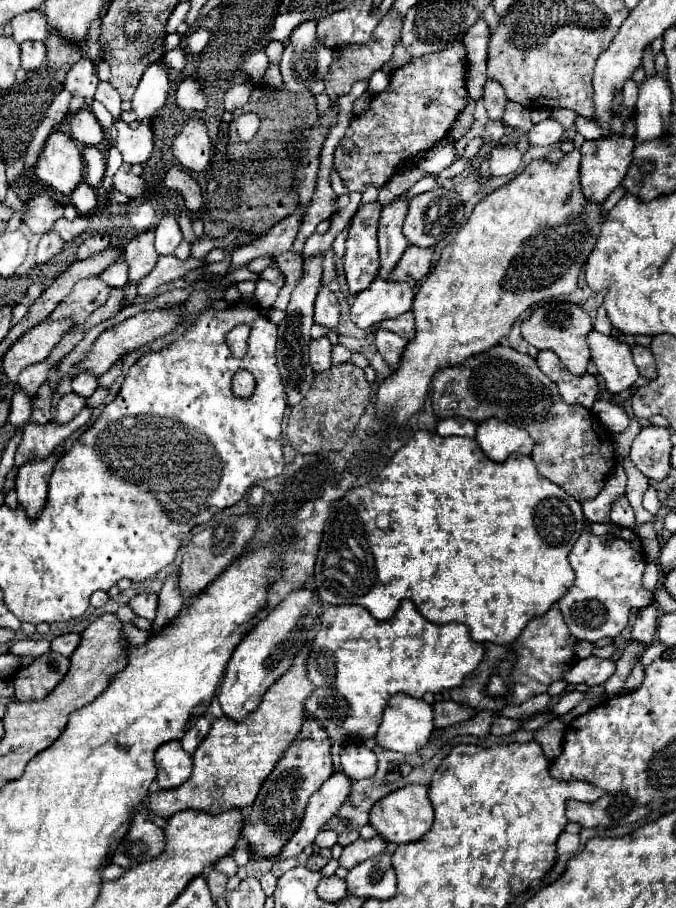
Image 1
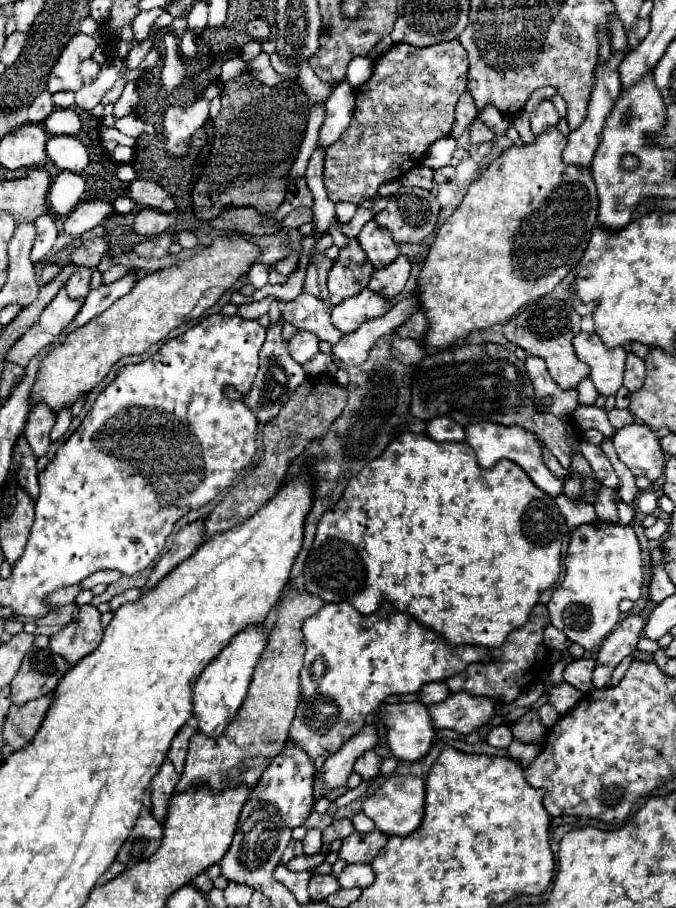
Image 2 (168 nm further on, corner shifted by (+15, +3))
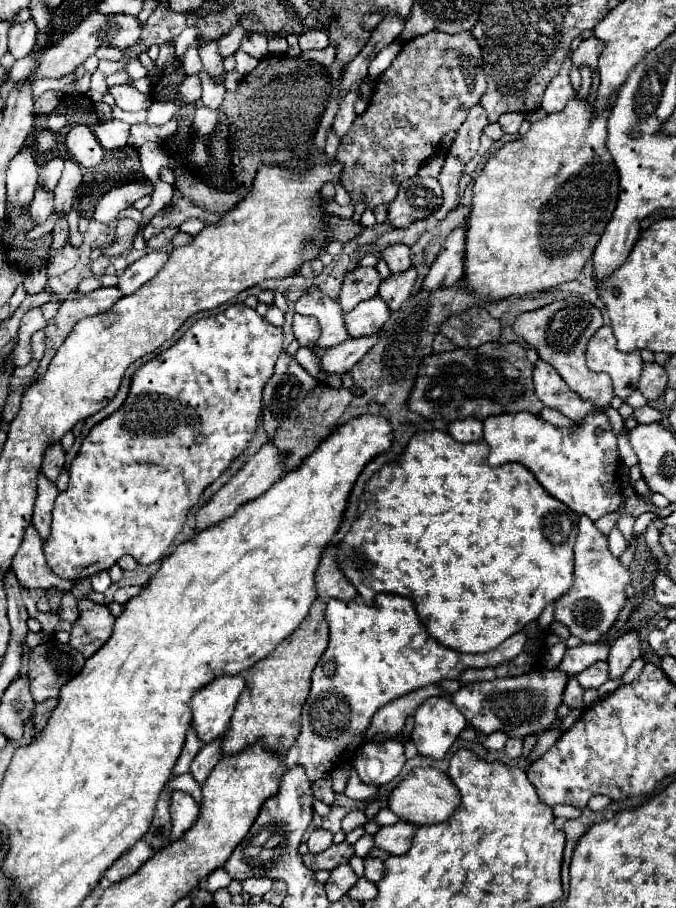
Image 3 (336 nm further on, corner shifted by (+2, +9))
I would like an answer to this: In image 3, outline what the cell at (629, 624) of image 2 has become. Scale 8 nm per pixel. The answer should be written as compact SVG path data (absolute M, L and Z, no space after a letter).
M628 629L624 631L612 645L610 645L610 655L608 655L608 665L610 665L610 677L618 679L626 673L630 663L640 657L640 629Z

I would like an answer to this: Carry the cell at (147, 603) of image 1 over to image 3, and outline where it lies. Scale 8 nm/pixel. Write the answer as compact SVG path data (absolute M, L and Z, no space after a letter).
M122 587L122 589L118 589L118 591L116 591L114 601L116 601L116 603L120 603L120 605L126 605L126 603L128 603L128 599L130 599L130 597L134 597L134 595L138 595L138 593L140 593L140 587Z

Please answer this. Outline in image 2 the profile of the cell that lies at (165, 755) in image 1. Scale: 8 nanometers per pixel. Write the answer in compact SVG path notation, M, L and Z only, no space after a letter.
M165 761L159 769L159 773L151 781L151 803L153 803L153 817L159 823L165 823L167 809L169 809L169 797L175 793L175 785L179 783L179 773L175 773L173 765Z

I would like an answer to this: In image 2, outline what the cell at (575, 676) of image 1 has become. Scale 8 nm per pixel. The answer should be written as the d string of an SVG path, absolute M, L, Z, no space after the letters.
M577 659L573 663L569 663L563 671L563 679L573 685L575 689L579 689L581 693L589 693L595 689L591 675L595 669L595 661L593 659Z

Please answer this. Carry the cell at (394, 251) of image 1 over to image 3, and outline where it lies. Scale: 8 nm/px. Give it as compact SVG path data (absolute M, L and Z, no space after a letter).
M390 245L382 253L392 273L400 273L400 269L410 267L410 247L408 245Z

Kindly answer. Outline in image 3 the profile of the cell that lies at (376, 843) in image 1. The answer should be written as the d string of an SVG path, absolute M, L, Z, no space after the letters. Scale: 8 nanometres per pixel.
M398 821L396 825L380 827L374 835L374 845L390 855L402 855L410 849L414 837L414 825L406 821Z

